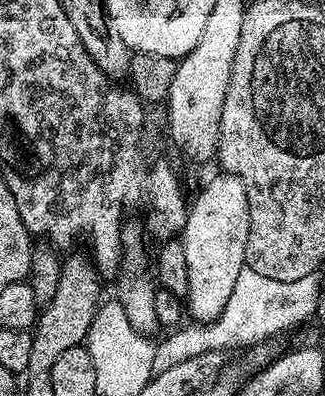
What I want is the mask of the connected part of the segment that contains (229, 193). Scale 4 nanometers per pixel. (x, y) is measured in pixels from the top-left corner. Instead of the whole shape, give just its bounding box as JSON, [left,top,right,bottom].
[181,172,251,323]

